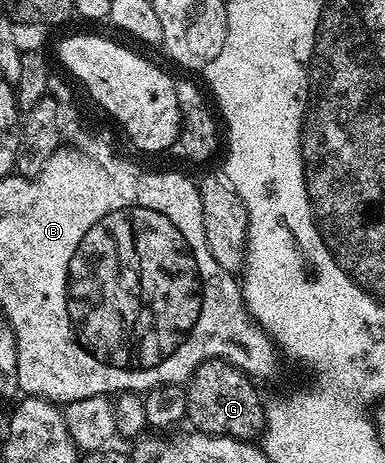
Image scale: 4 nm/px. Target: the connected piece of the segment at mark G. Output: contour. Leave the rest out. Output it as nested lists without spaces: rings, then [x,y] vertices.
[[[223,358],[206,360],[192,373],[186,383],[186,408],[188,409],[186,418],[189,423],[192,421],[191,429],[201,434],[220,434],[224,438],[259,439],[264,433],[266,402],[263,397],[260,399],[256,386],[257,383],[249,378],[243,370],[233,366],[230,362],[225,362]]]

